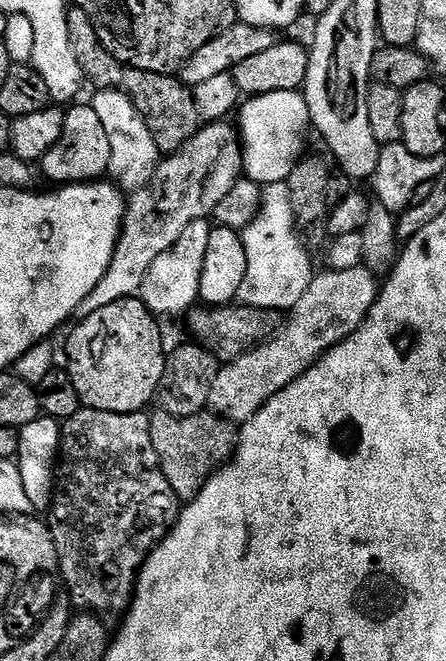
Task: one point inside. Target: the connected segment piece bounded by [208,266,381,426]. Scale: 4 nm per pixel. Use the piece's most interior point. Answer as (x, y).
(336, 302)

